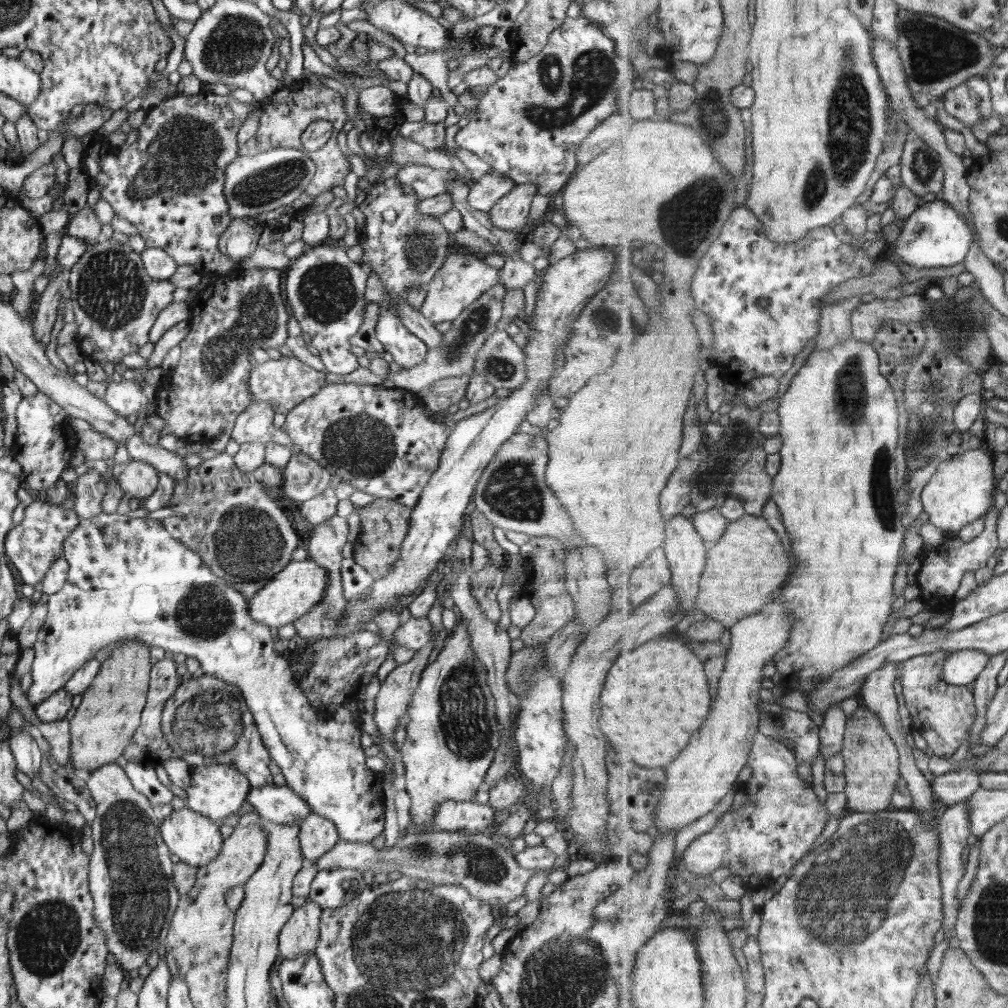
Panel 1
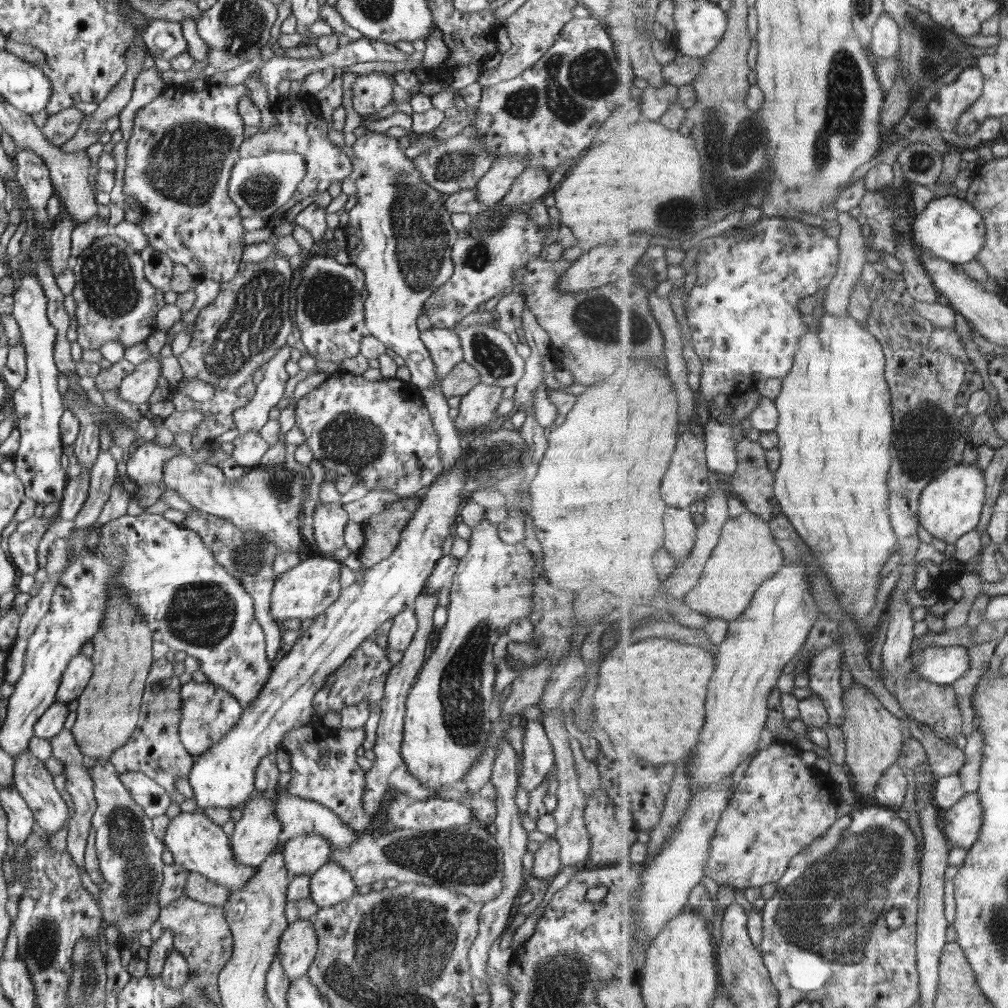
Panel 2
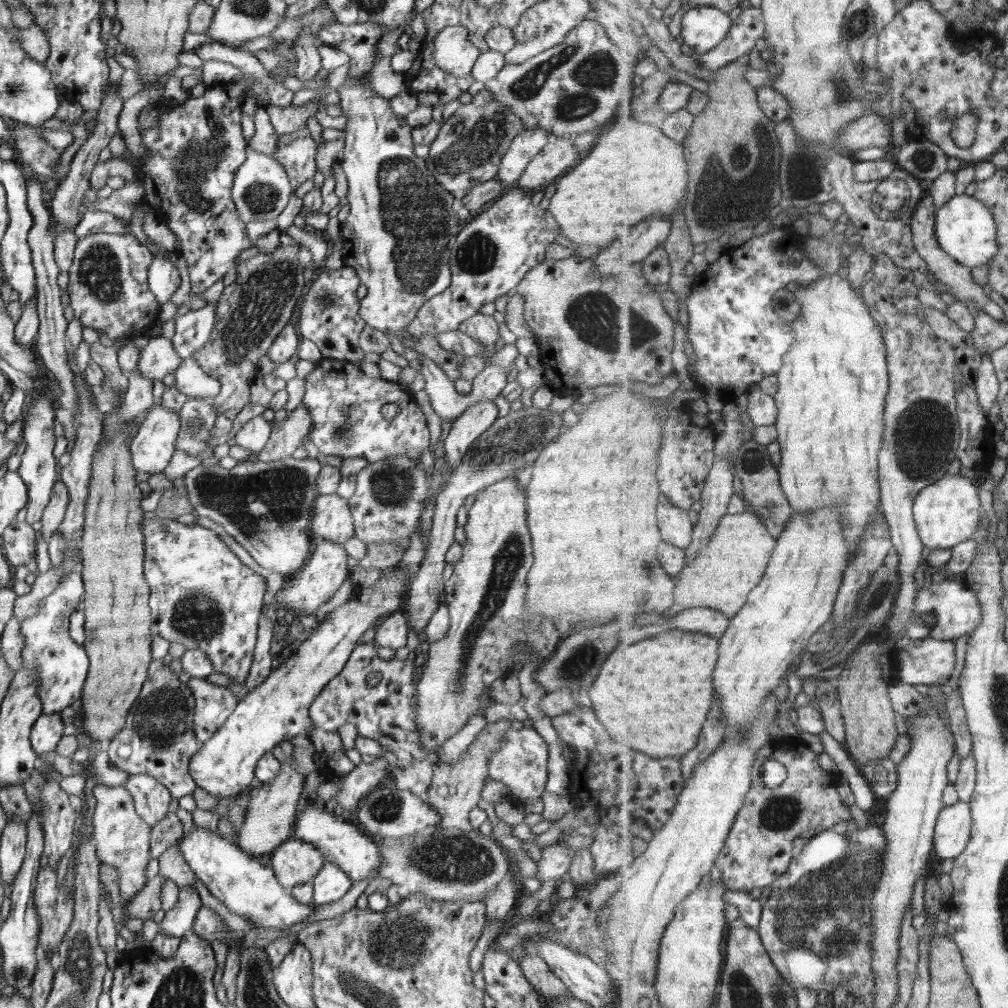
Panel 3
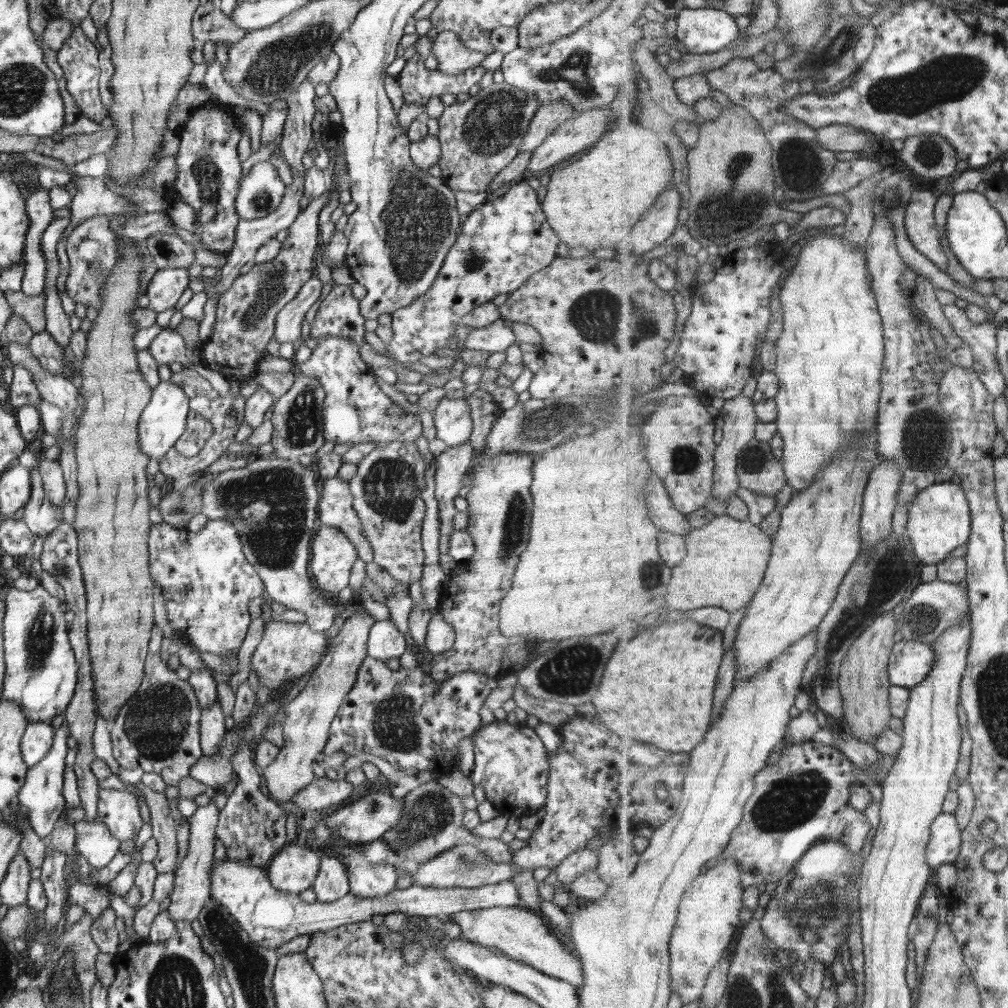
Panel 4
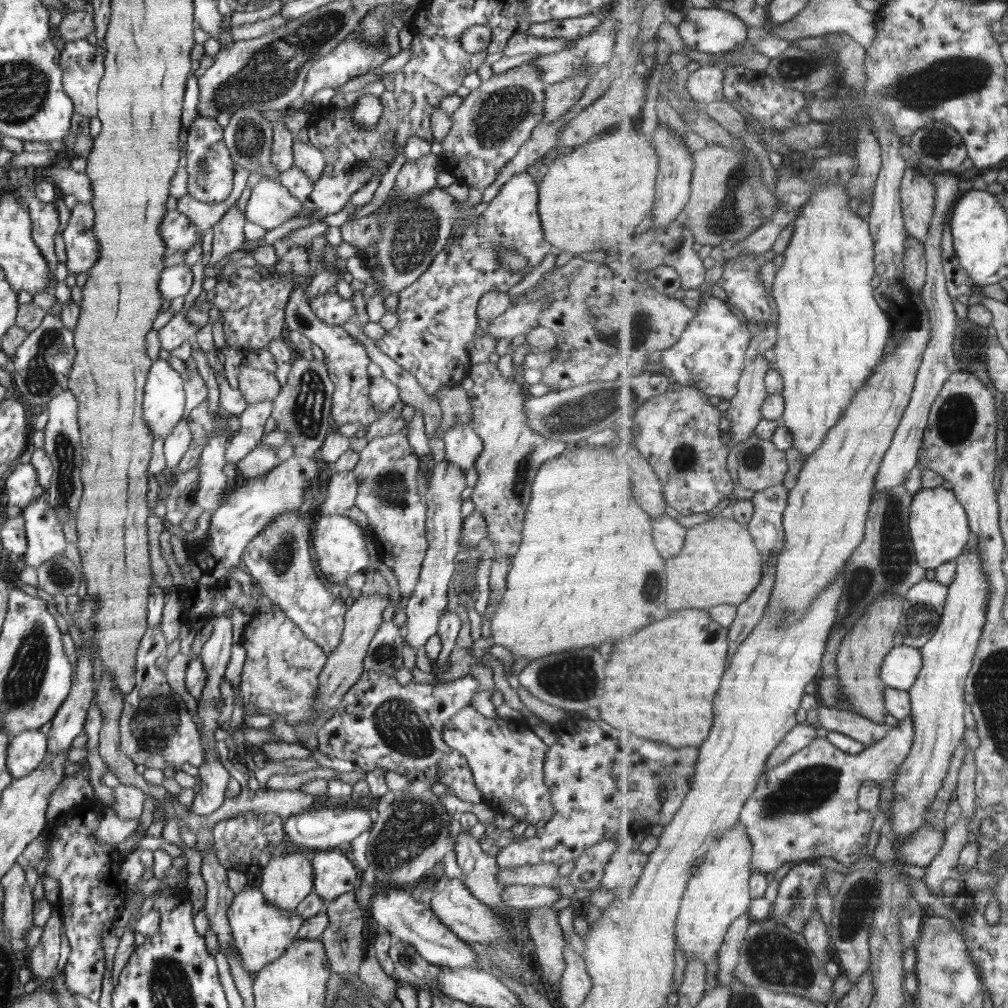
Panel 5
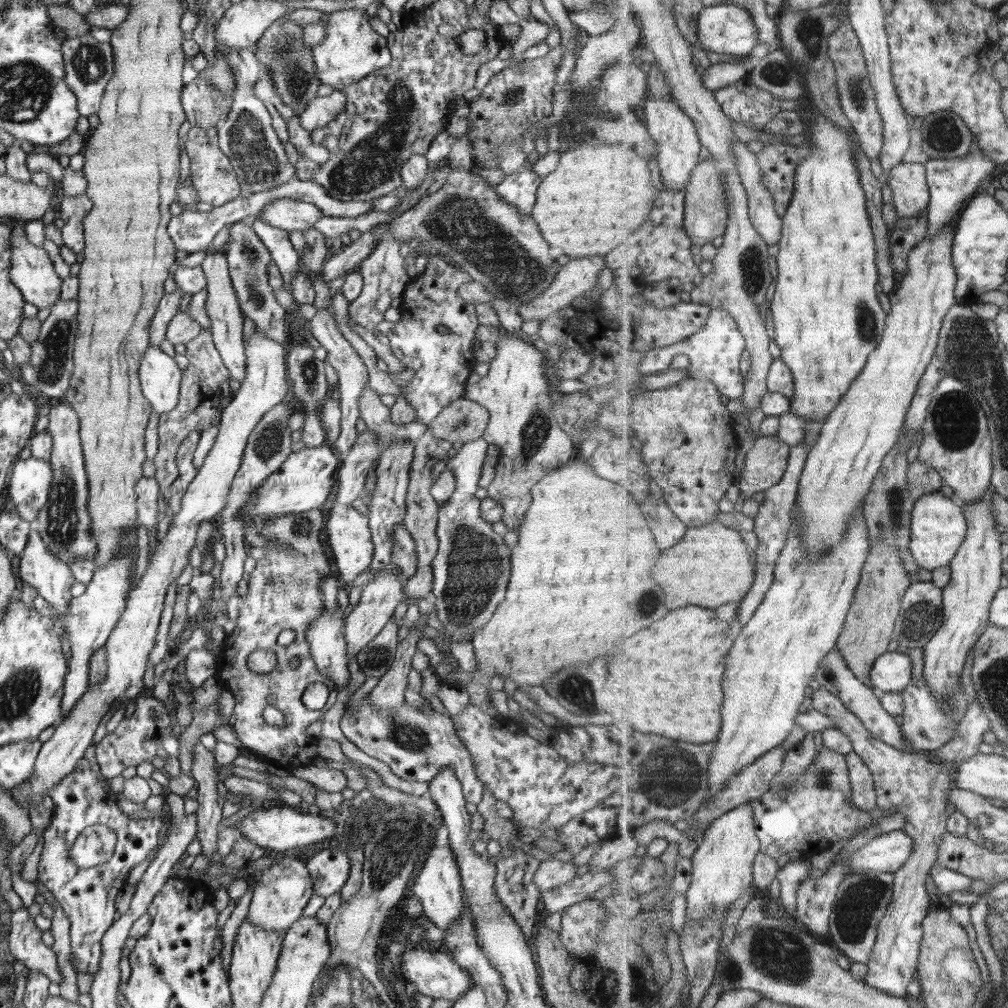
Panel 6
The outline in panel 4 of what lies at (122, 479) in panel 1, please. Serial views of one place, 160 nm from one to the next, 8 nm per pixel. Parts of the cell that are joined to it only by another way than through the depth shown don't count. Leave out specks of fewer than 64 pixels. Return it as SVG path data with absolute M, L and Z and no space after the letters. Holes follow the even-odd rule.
M160 381L151 390L151 399L143 410L138 424L138 441L140 448L150 459L160 460L165 454L174 449L175 442L178 441L186 431L188 419L189 396L182 387L173 384L172 381Z

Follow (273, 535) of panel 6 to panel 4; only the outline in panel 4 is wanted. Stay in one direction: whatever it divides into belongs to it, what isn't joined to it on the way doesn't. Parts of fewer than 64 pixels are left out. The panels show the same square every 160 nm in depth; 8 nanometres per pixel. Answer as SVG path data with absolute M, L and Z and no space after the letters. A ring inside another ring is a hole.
M268 621L264 625L262 639L251 657L251 670L256 672L258 682L270 692L292 688L299 678L308 674L321 663L329 641L324 633L313 631L306 623Z

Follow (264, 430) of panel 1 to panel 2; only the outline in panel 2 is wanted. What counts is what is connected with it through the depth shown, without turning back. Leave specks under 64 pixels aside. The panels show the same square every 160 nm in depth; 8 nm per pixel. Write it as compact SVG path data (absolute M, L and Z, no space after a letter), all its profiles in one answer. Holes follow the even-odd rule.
M286 344L284 348L278 350L274 358L264 365L263 379L256 385L252 400L232 414L235 428L240 434L260 433L269 422L268 412L274 406L278 406L283 398L286 381L289 379L285 367L290 359L290 346Z

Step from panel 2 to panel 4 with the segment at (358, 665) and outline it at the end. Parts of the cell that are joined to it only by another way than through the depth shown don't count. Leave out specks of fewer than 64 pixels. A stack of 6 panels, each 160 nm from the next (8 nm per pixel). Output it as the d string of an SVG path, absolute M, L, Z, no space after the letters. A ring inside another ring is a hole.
M367 654L359 666L355 685L345 696L338 714L331 722L330 737L323 753L326 756L332 756L335 752L342 751L348 757L353 757L364 751L380 757L400 771L414 770L420 773L427 770L439 773L441 776L452 772L455 769L454 756L458 742L466 736L471 736L480 726L478 712L488 694L498 686L498 678L484 673L466 671L446 679L438 690L435 683L435 680L418 666L416 668L401 667L398 671L392 671L386 667L384 661Z

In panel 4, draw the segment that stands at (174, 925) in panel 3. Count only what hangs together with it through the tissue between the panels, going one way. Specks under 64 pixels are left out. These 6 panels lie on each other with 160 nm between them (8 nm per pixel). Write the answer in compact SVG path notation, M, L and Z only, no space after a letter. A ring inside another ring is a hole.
M216 794L210 795L211 800L206 806L198 807L198 810L187 817L190 823L190 836L188 836L188 852L186 857L175 870L175 879L170 897L168 914L176 921L190 921L199 917L204 908L204 903L211 897L211 872L215 867L214 859L214 836L219 820L219 811L215 798Z

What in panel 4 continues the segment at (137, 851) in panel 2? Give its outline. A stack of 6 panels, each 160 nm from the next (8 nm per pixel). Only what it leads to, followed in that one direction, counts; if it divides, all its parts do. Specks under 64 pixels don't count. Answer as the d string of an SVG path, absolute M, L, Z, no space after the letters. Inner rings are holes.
M98 787L98 820L108 826L110 834L118 842L137 842L144 824L138 802L138 798L128 791L104 790Z

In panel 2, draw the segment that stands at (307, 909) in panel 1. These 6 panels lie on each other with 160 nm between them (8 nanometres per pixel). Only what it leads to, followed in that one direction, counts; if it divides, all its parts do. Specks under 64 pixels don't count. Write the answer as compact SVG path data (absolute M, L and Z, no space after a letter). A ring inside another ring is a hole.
M298 919L290 923L280 937L277 955L291 983L307 974L317 952L312 919Z

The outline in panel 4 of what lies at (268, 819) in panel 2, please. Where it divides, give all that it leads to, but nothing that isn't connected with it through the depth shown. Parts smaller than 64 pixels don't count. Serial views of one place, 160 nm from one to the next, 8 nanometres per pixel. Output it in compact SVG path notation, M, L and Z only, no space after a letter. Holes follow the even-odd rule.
M357 611L345 620L336 637L331 638L321 663L313 670L304 689L283 708L284 746L278 757L262 770L266 779L265 793L278 806L288 809L296 792L309 786L315 779L312 764L323 752L330 737L329 728L338 709L355 685L357 672L367 655L367 640L376 619L368 611Z

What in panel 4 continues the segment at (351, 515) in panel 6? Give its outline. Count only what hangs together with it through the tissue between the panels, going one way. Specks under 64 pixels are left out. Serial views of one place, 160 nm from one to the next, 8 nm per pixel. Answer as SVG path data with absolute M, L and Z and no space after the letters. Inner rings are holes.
M319 523L311 548L309 566L315 585L327 597L336 597L348 586L352 567L359 557L354 543L341 530Z

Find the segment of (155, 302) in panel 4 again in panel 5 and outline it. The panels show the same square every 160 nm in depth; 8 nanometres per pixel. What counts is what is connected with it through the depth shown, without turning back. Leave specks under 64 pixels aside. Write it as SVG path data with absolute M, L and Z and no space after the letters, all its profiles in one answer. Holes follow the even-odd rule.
M174 265L166 267L158 281L158 292L163 301L186 296L189 294L194 275L189 265Z

